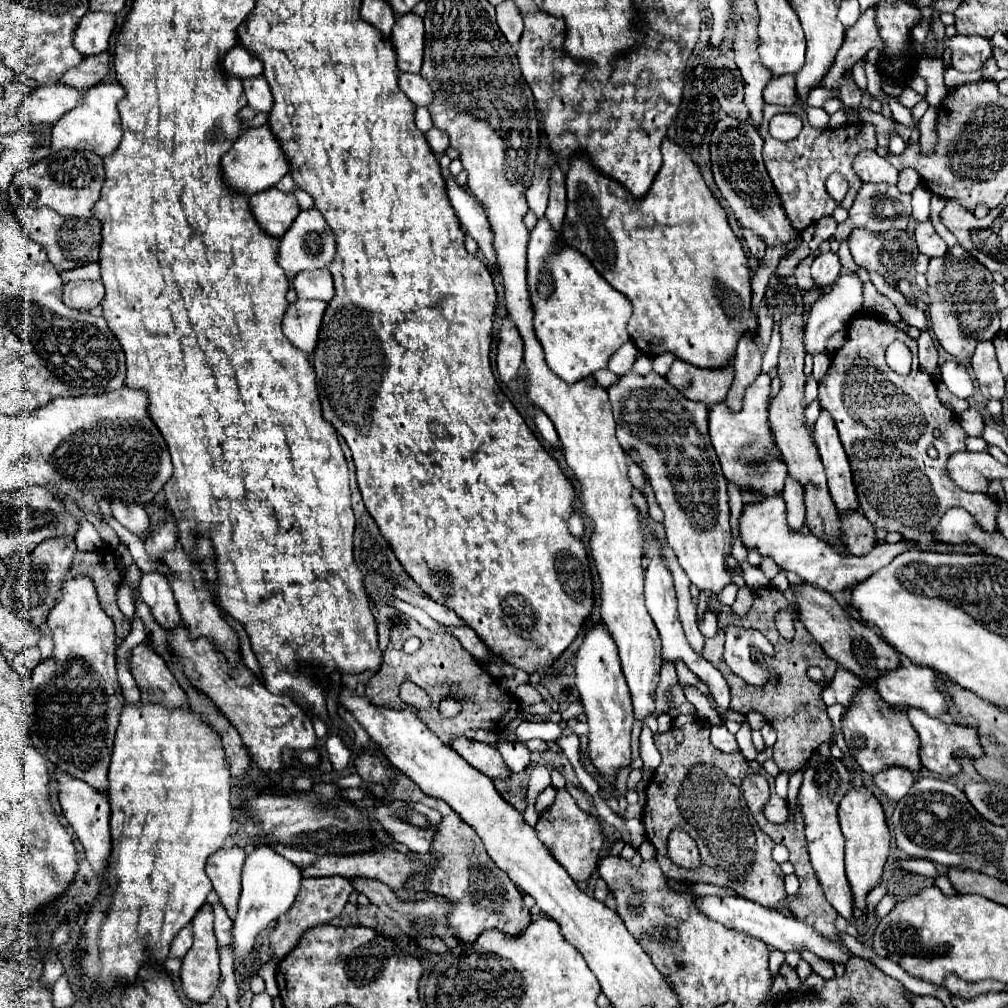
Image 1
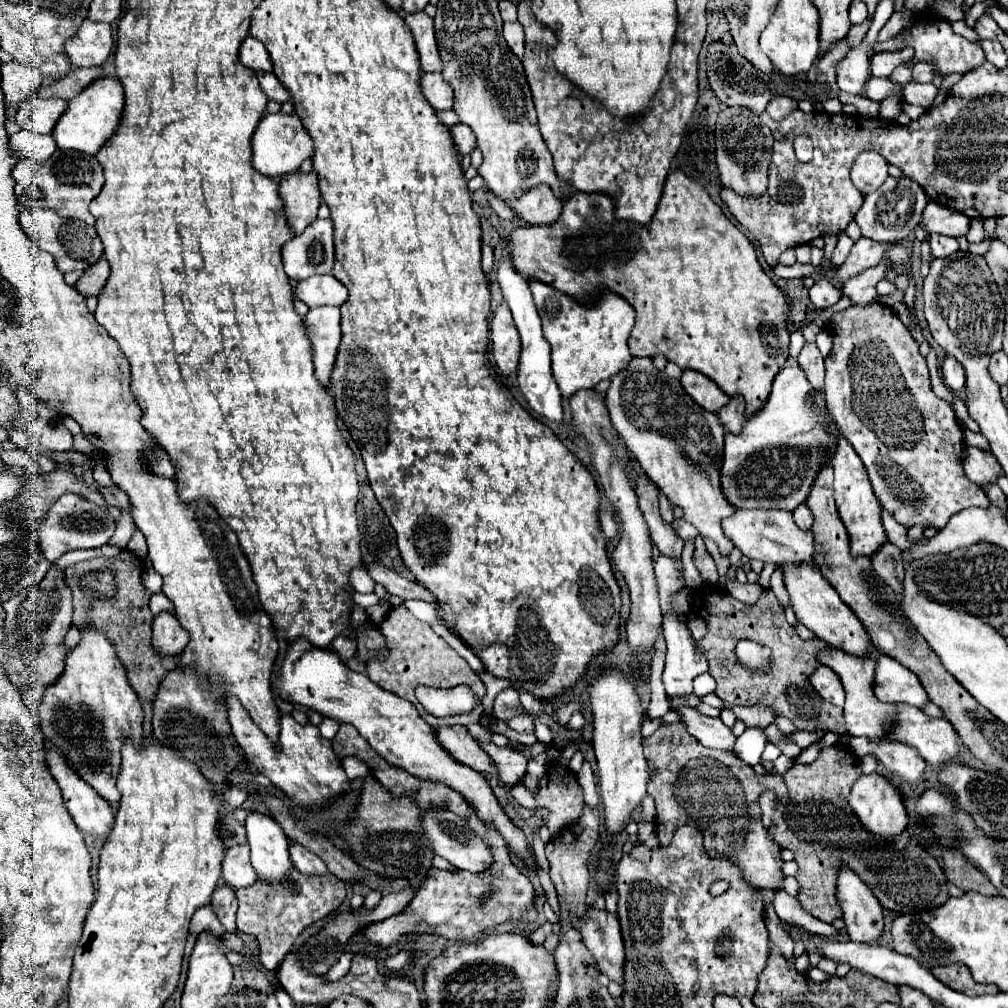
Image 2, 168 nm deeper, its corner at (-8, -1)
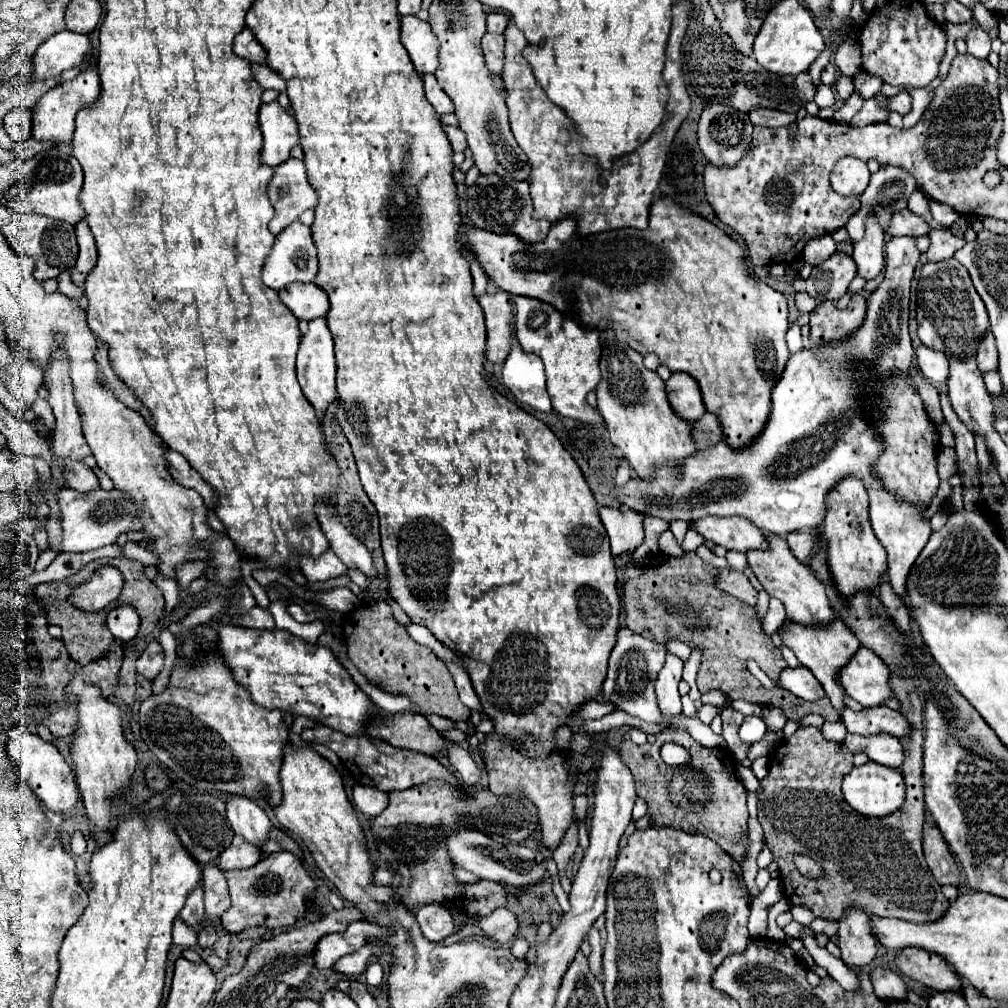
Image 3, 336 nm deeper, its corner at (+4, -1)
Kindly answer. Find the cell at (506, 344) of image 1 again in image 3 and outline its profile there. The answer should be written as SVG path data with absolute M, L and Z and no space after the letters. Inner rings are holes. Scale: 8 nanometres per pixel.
M498 290L494 294L482 294L478 298L484 314L486 314L486 328L488 328L488 348L486 358L490 362L504 362L508 356L508 350L512 350L512 334L514 334L514 306L512 296L504 290Z

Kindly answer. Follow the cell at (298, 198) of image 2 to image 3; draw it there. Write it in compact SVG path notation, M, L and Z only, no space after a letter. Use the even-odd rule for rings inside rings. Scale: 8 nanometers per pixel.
M288 158L276 168L268 184L268 198L276 210L272 222L268 224L272 234L282 232L304 210L314 208L318 204L318 196L308 184L302 160Z

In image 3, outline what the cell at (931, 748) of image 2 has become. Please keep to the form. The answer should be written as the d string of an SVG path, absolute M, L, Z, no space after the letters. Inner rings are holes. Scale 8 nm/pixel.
M876 706L876 708L866 708L862 712L854 712L850 708L844 708L840 712L840 718L844 718L844 726L848 728L850 734L860 734L860 736L872 736L872 734L892 734L896 738L902 738L910 734L910 724L898 710L890 710L886 706Z

